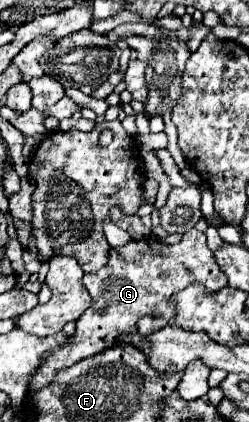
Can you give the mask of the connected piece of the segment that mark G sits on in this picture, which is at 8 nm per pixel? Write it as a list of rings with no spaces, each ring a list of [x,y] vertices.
[[[192,229],[182,235],[182,241],[176,245],[164,245],[156,241],[156,255],[150,255],[150,241],[130,241],[124,247],[116,247],[110,251],[108,265],[96,273],[84,275],[84,287],[92,297],[92,305],[78,319],[76,333],[68,339],[64,347],[52,351],[52,355],[44,357],[44,363],[36,369],[36,375],[28,379],[28,391],[38,391],[48,387],[60,369],[72,367],[80,359],[90,355],[98,355],[100,351],[114,347],[120,335],[128,335],[128,331],[138,329],[138,319],[144,315],[162,317],[166,321],[176,317],[176,307],[172,307],[170,299],[184,287],[192,283],[204,285],[208,291],[220,291],[228,285],[226,275],[220,271],[214,253],[206,245],[206,235]]]

